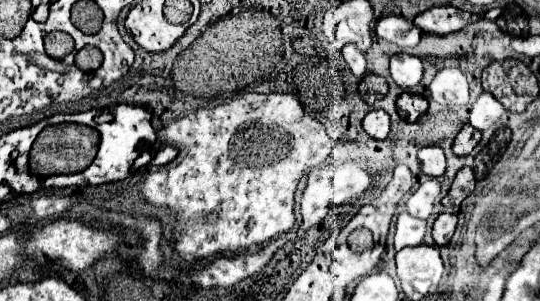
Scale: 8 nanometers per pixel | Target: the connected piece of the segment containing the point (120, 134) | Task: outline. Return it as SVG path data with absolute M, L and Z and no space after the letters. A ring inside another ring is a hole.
M118 104L106 110L108 114L114 116L112 122L106 124L92 124L92 130L96 130L100 134L100 144L98 144L98 152L92 160L92 164L78 174L66 174L62 178L48 178L44 180L44 184L48 188L82 188L82 186L98 186L98 184L108 184L108 182L118 182L122 178L126 178L130 174L130 168L134 164L134 160L140 156L140 152L144 150L144 142L154 144L156 142L156 134L154 128L150 126L150 110L142 108L142 106L126 106L126 104Z

